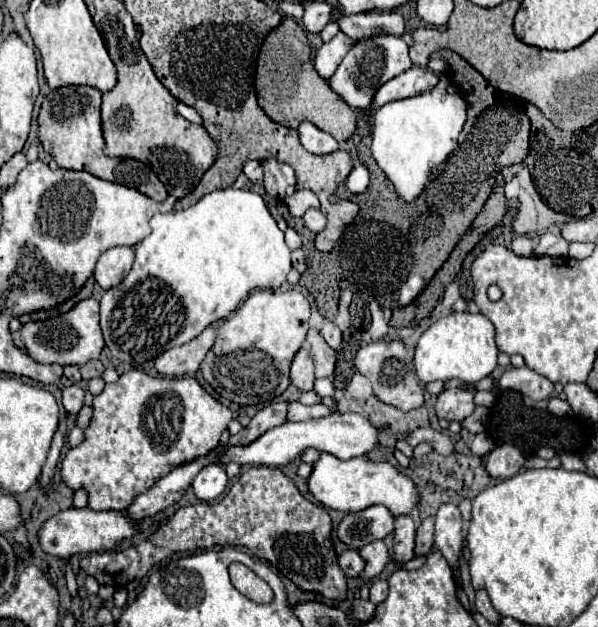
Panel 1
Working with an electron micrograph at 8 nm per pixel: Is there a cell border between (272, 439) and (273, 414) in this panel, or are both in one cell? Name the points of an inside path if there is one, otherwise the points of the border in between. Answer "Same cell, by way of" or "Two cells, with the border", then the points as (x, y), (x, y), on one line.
Two cells, with the border (220, 450), (225, 450), (226, 447), (248, 446), (251, 442), (258, 440), (261, 434), (265, 434), (267, 430), (280, 426), (286, 421)

